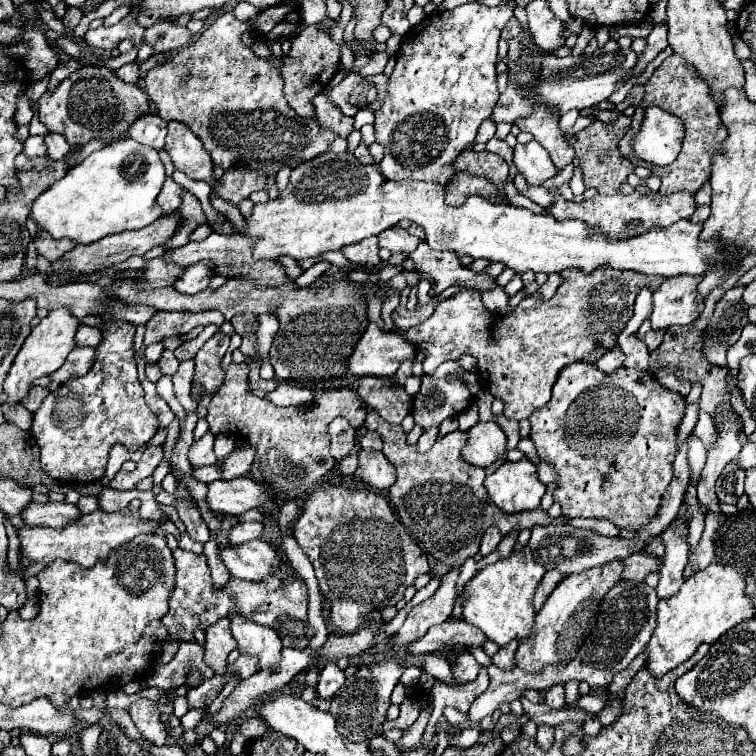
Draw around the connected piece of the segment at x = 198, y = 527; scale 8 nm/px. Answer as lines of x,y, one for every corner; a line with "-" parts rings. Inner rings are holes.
177,501
177,513
191,539
201,541
201,543
205,543
209,539
209,529
207,529
205,521
201,519
201,513
197,511
197,507
193,507
187,501

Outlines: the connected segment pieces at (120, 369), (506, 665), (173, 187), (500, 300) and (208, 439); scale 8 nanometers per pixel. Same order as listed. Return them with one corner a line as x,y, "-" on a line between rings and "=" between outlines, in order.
105,319
101,335
103,339
95,347
95,363
89,373
69,379
57,391
51,391
39,411
33,413
31,433
41,447
41,469
63,483
101,479
115,443
125,445
133,453
159,429
159,419
145,405
143,387
137,381
137,363
133,359
135,325
=
517,639
507,643
505,647
499,649
497,655
493,655
493,663
499,667
499,669
513,669
515,667
515,651
517,651
=
171,177
165,179
163,189
161,189
159,197
157,197
157,205
163,209
163,215
171,215
173,211
179,209
179,205
181,205
181,199
179,199
181,191
183,191
183,187
177,185
=
495,287
495,289
483,293
483,305
489,311
493,311
493,313
505,315
507,313
507,307
509,307
509,297
505,295
503,287
=
207,431
201,439
193,441
191,449
189,449
189,461
191,467
201,467
201,465
215,465
217,457
213,453
213,439
215,435
211,431

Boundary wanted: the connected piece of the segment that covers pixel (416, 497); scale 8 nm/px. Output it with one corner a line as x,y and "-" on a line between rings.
375,411
367,413
365,419
365,427
369,431
377,431
383,439
383,453
385,457
395,465
397,469
397,481
395,485
389,489
389,497
391,497
391,505
395,507
401,523
407,527
409,535
413,535
413,539
417,539
417,543
421,543
423,551
427,555
431,555
435,561
441,561
449,567
453,567
453,563
463,565
463,561
467,557
473,557
479,551
479,543
481,537
485,533
485,529
489,529
491,525
499,527
499,531
505,535
509,531
513,531
513,527
517,529
533,529
533,525
551,525
551,523
565,523
565,517
553,519
549,517
545,511
535,509
535,511
525,511
525,513
517,513
517,515
505,515
489,497
487,491
483,487
485,481
485,469
471,465
469,461
465,461
461,457
461,447
467,445
467,435
461,431
453,431
445,437
439,437
437,443
433,445
433,449
425,455
417,453
415,447
407,445
405,441
405,431
401,425
393,425
393,423
385,423
385,419
381,419

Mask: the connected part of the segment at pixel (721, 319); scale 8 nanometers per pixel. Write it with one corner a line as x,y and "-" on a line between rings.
733,287
719,299
709,327
703,333
703,355
711,365
727,367
725,353
737,343
743,327
749,323
749,305
741,297
743,289
745,287

